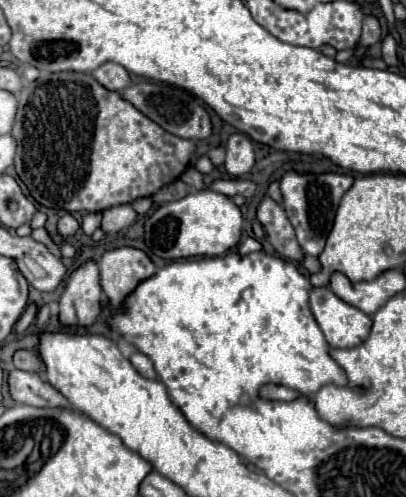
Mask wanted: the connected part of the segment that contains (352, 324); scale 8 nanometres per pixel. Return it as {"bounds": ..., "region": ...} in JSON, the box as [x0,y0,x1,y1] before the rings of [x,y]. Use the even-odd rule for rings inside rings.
{"bounds":[309,287,371,349],"region":[[[315,287],[309,301],[317,323],[333,349],[355,347],[367,339],[371,317],[341,301],[329,287]]]}

